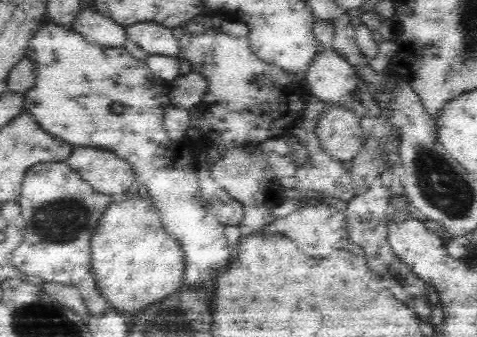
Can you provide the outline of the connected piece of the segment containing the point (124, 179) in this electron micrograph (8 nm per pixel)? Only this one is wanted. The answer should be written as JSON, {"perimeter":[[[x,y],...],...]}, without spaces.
{"perimeter":[[[74,147],[64,161],[97,193],[115,197],[128,191],[135,180],[132,166],[118,155],[95,147]]]}

